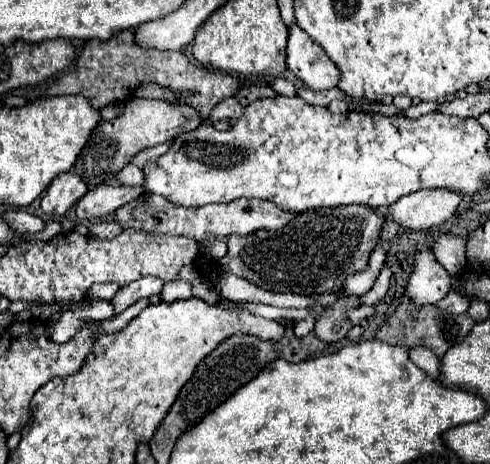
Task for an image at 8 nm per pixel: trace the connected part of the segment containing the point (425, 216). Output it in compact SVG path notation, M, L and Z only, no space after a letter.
M446 188L420 190L400 198L390 206L392 220L402 228L410 230L428 230L432 226L444 224L458 208L460 194L448 192Z

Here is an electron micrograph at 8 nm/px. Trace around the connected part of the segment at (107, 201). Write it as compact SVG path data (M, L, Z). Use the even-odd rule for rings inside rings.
M98 184L90 188L74 206L76 216L80 220L104 218L112 216L120 206L134 200L142 194L142 188L126 188L126 186L112 186L112 184Z

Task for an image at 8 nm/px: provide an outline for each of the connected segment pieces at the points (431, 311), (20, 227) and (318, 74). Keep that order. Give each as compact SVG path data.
M406 292L402 294L400 306L388 316L388 320L376 330L374 338L380 342L388 342L388 344L396 344L396 346L404 346L404 348L416 348L416 346L426 346L432 348L432 352L436 352L436 356L444 356L444 352L456 344L460 344L466 334L472 330L474 320L468 314L460 314L460 316L452 316L452 314L444 314L440 312L434 304L424 306L424 308L414 308L414 304L408 300Z
M8 210L2 214L2 218L8 220L12 224L12 228L16 228L16 232L40 232L46 224L38 216L22 212L22 210Z
M298 24L288 26L288 68L312 90L328 90L338 86L340 70L326 52Z

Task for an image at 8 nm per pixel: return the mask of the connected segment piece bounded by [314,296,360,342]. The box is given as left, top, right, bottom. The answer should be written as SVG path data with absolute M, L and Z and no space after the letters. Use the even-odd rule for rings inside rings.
M342 296L338 302L328 306L324 314L316 322L316 336L324 342L338 342L342 340L348 330L352 328L352 322L346 318L346 312L352 308L358 308L358 296Z

